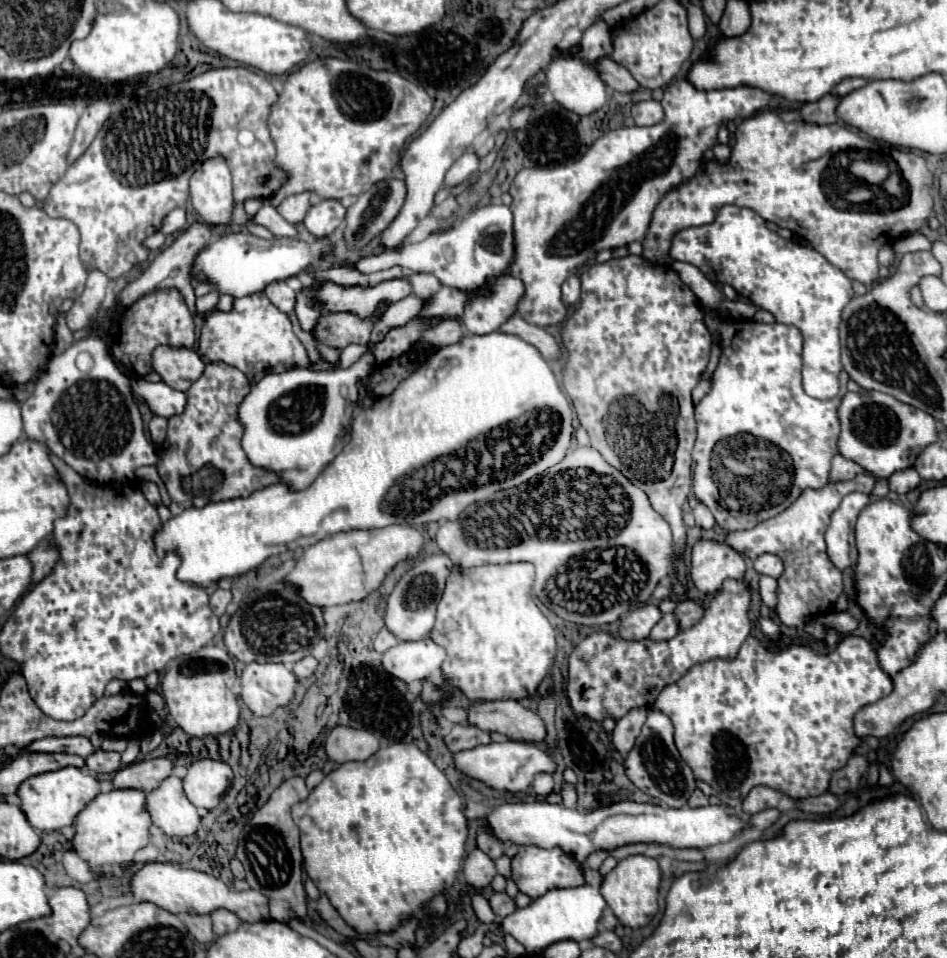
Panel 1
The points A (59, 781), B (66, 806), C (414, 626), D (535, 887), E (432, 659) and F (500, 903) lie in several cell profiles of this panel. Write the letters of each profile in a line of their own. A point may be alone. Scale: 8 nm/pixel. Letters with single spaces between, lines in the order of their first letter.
A B
C
D
E
F

